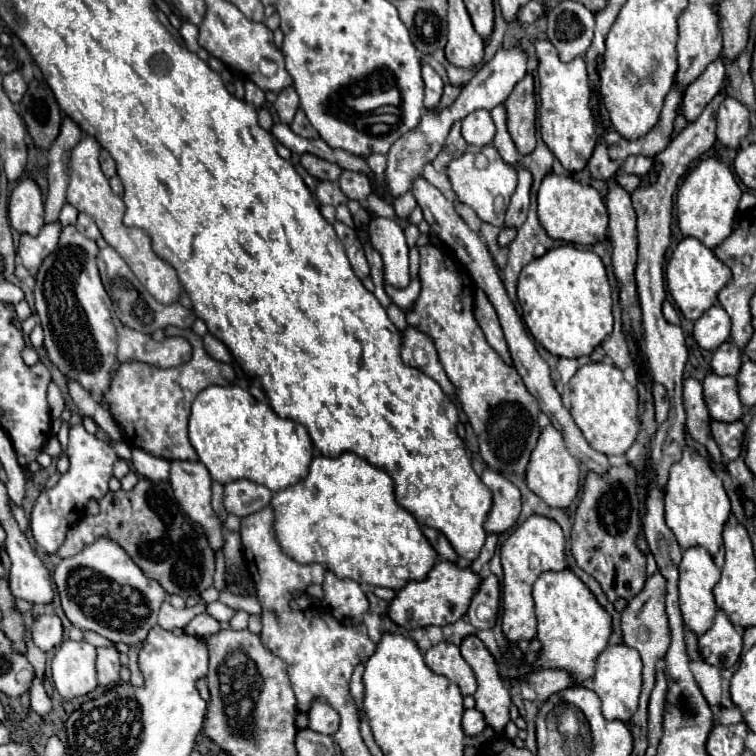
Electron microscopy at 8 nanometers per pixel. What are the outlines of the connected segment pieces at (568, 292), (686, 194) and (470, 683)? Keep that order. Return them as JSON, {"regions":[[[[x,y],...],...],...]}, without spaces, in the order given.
{"regions":[[[[567,243],[547,250],[521,270],[517,296],[529,332],[555,356],[589,356],[613,330],[613,300],[607,272],[601,258],[589,249]]],[[[705,158],[701,160],[683,180],[679,192],[677,192],[677,222],[679,230],[683,236],[695,236],[699,238],[705,246],[719,246],[733,228],[733,220],[737,214],[737,206],[741,200],[741,188],[723,162],[715,158]]],[[[441,642],[437,646],[431,646],[425,652],[425,664],[433,672],[445,676],[449,682],[457,684],[461,688],[463,696],[475,694],[475,690],[477,690],[475,674],[471,670],[471,666],[463,660],[459,646],[449,644],[449,642]]]]}

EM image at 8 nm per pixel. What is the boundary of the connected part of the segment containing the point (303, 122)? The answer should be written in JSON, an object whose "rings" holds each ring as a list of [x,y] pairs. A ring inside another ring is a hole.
{"rings":[[[297,110],[295,118],[293,118],[293,122],[291,122],[291,130],[295,130],[295,134],[305,136],[305,138],[319,138],[317,130],[309,124],[309,120],[307,120],[307,116],[305,116],[303,110]]]}

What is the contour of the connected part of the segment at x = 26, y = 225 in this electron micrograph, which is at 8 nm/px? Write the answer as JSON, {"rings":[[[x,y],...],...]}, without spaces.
{"rings":[[[25,178],[21,180],[9,200],[9,220],[19,234],[37,236],[43,228],[43,198],[39,186]]]}

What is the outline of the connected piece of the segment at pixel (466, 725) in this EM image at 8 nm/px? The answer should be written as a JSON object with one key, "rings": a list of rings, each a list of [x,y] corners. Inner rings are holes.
{"rings":[[[475,708],[471,710],[465,710],[463,714],[463,722],[461,722],[461,728],[467,736],[477,736],[485,730],[485,720],[483,720],[483,714]]]}

